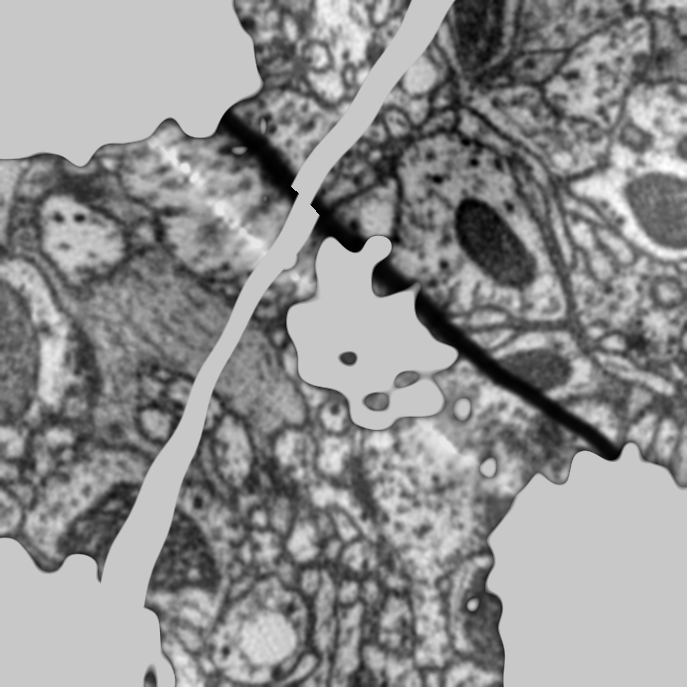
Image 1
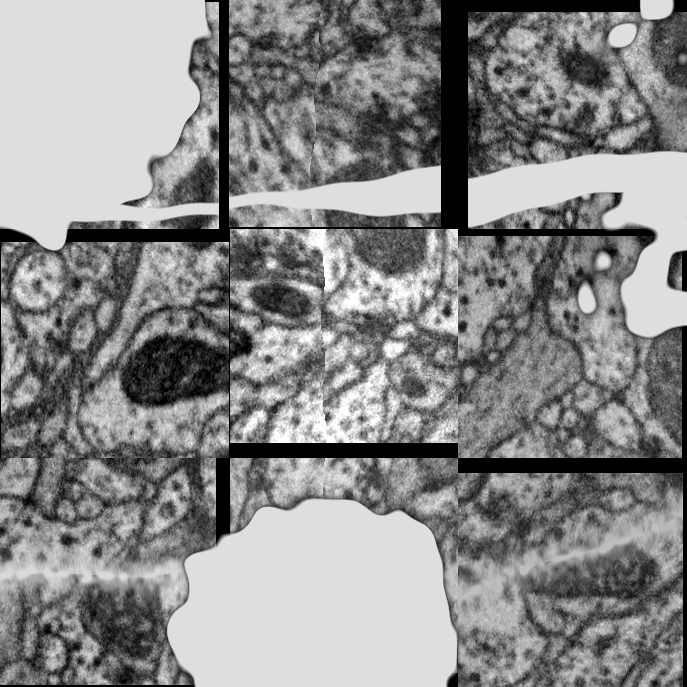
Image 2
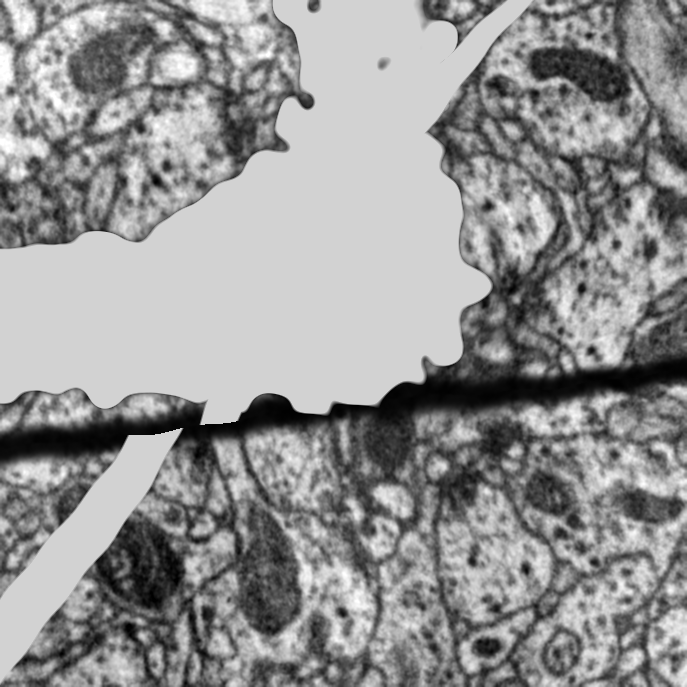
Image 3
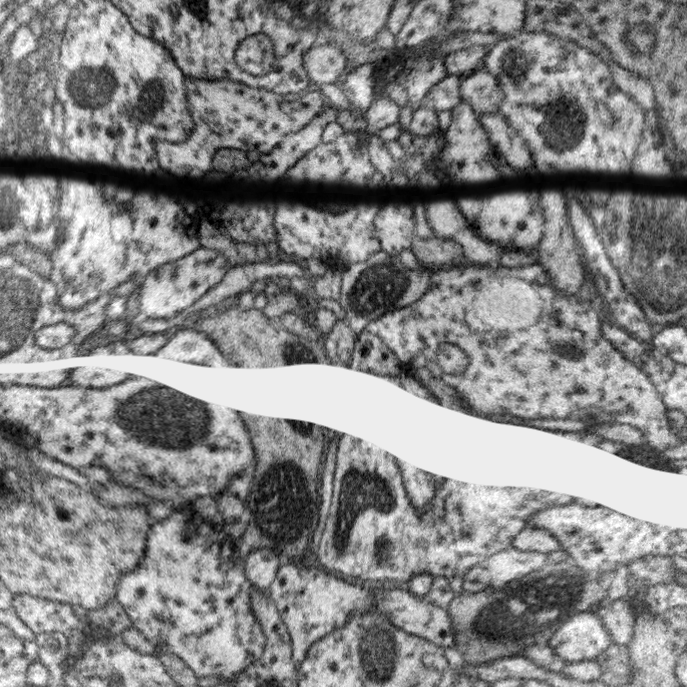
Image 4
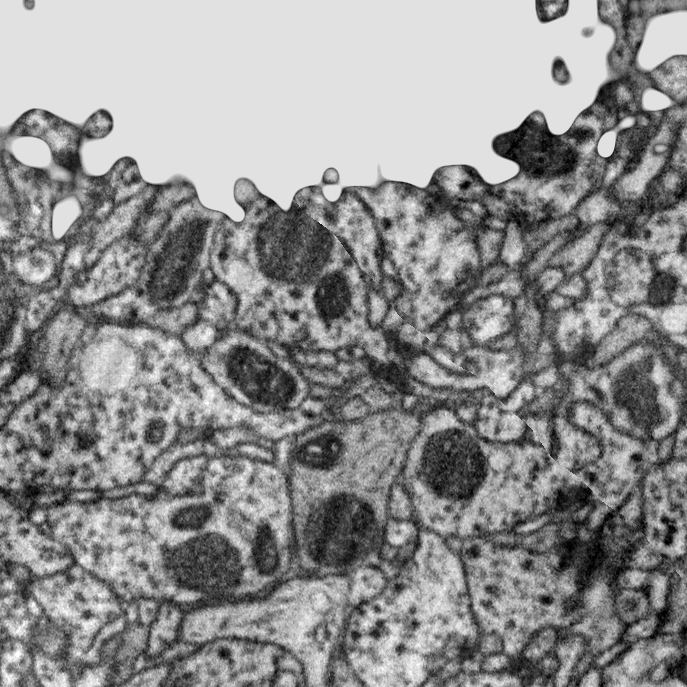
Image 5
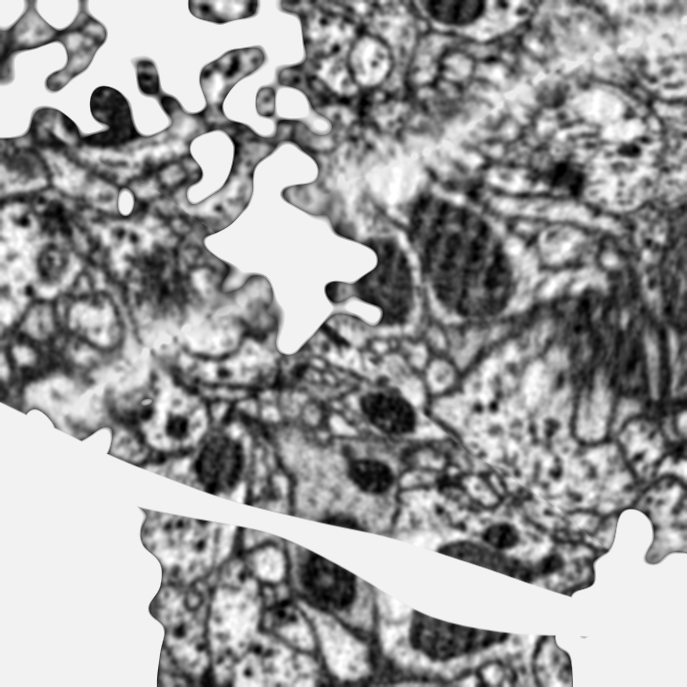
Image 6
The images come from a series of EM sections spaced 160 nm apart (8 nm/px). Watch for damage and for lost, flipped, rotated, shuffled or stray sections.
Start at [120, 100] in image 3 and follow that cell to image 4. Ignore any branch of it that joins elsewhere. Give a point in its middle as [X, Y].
[515, 152]

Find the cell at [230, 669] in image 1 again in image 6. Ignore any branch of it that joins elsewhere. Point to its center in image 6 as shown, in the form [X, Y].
[265, 682]

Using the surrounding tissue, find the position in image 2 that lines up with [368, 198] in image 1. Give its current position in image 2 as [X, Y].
[291, 112]

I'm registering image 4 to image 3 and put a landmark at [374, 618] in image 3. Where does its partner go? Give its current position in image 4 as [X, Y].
[297, 668]

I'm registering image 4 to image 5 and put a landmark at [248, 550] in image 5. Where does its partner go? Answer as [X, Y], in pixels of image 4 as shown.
[354, 535]

